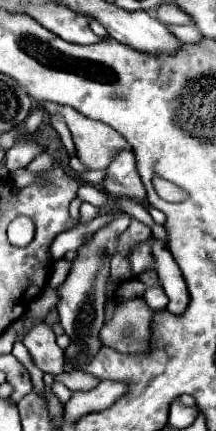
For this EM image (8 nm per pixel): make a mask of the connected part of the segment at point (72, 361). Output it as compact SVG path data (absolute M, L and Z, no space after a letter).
M121 213L113 223L101 227L97 233L93 233L93 239L89 245L81 247L77 253L77 259L73 261L71 273L65 279L65 283L59 287L61 301L57 305L61 325L65 329L65 335L69 335L71 343L65 349L65 371L75 371L83 363L89 363L97 353L99 347L103 347L99 339L99 331L103 327L103 309L105 309L105 281L109 277L109 261L117 247L117 237L121 231L125 231L131 223L131 217Z

